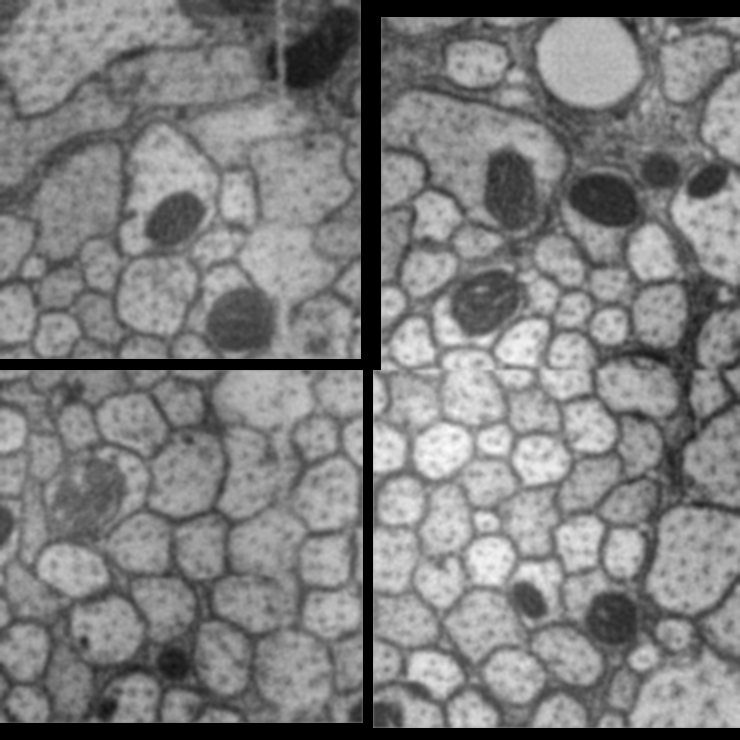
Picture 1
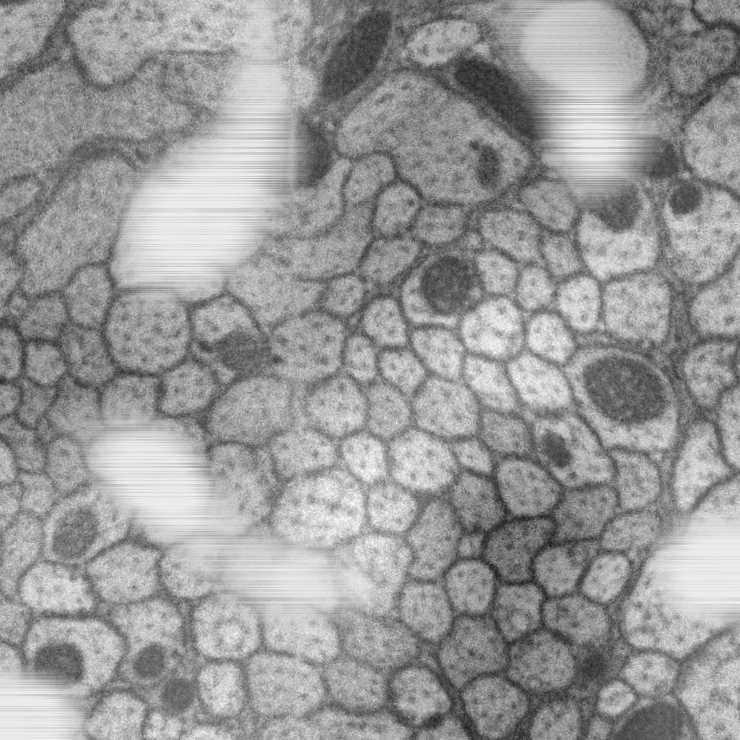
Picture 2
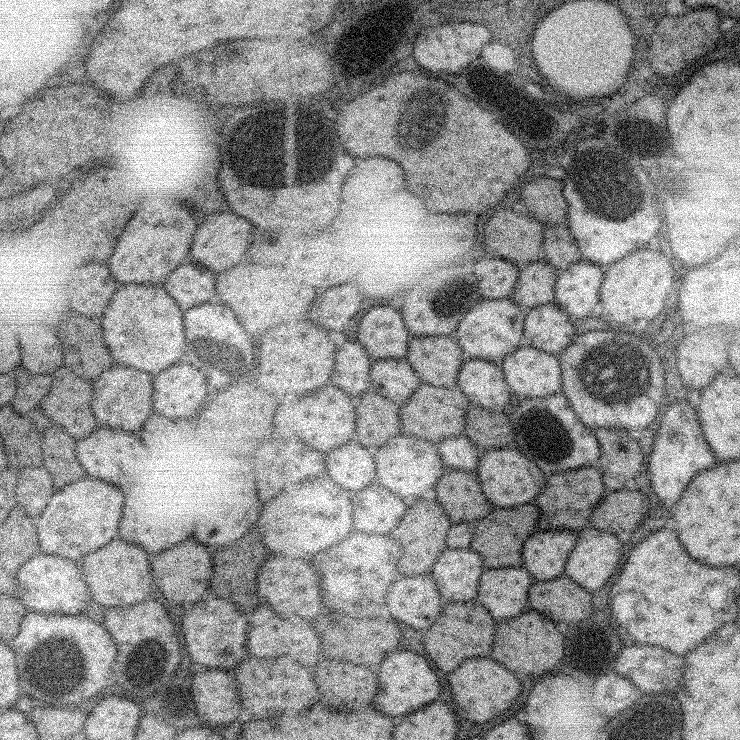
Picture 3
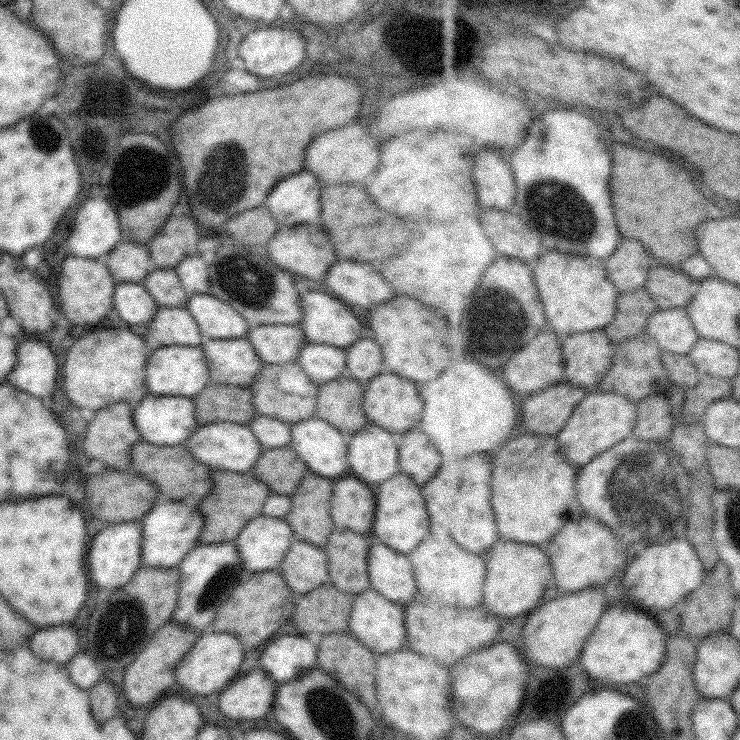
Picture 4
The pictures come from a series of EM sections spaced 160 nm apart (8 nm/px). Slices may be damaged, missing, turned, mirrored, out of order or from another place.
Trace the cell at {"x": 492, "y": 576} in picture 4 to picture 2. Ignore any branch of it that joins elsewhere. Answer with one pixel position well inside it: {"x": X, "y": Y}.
{"x": 188, "y": 569}

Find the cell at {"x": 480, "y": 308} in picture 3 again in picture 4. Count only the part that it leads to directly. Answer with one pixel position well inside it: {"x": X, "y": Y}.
{"x": 214, "y": 318}

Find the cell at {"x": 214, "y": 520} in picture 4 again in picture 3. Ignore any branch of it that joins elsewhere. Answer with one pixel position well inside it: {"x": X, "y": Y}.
{"x": 499, "y": 539}

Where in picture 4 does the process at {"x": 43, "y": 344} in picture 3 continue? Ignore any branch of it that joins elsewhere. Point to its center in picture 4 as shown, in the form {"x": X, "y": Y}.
{"x": 671, "y": 326}

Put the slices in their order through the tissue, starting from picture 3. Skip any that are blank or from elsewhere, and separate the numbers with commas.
3, 2, 1, 4

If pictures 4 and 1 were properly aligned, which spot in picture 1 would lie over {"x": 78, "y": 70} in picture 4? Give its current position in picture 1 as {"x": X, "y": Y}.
{"x": 686, "y": 110}

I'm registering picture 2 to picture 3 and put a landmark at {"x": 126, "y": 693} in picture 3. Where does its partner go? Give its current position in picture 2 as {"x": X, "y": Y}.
{"x": 123, "y": 692}

